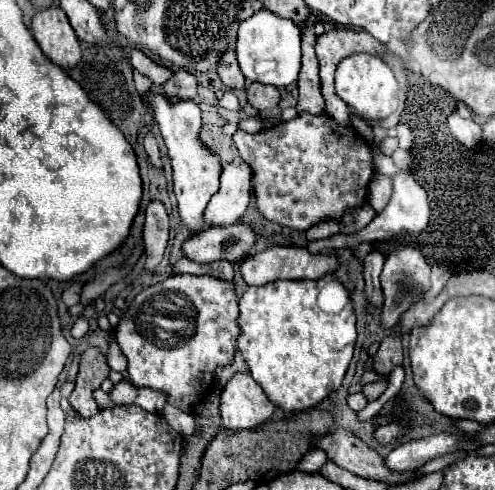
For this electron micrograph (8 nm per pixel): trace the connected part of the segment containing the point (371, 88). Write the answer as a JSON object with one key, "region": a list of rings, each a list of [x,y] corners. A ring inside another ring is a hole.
{"region":[[[352,53],[338,63],[336,69],[336,93],[366,121],[380,121],[390,117],[398,107],[398,81],[392,69],[376,55]]]}

